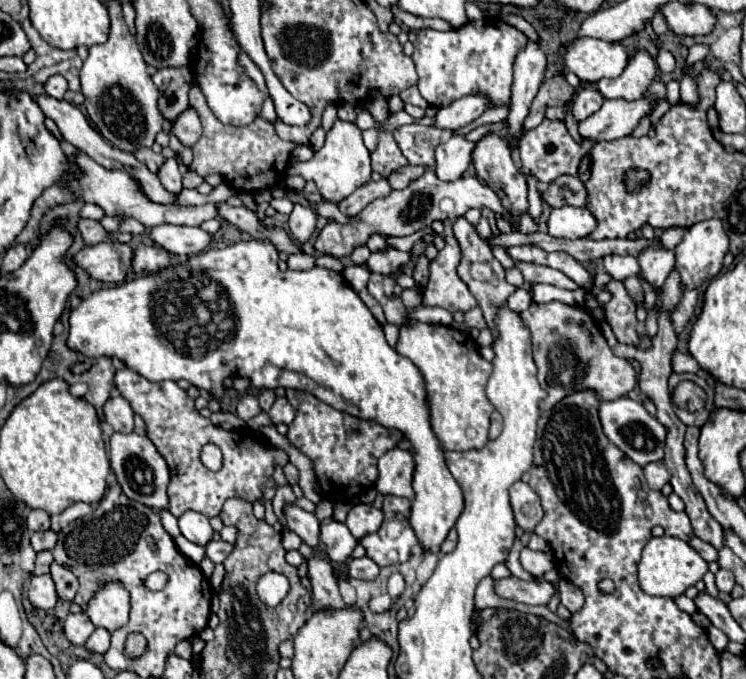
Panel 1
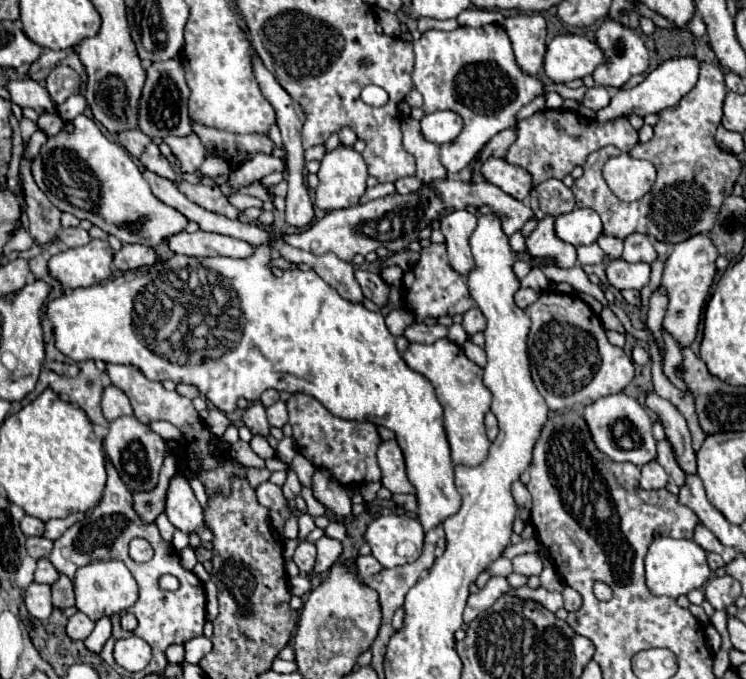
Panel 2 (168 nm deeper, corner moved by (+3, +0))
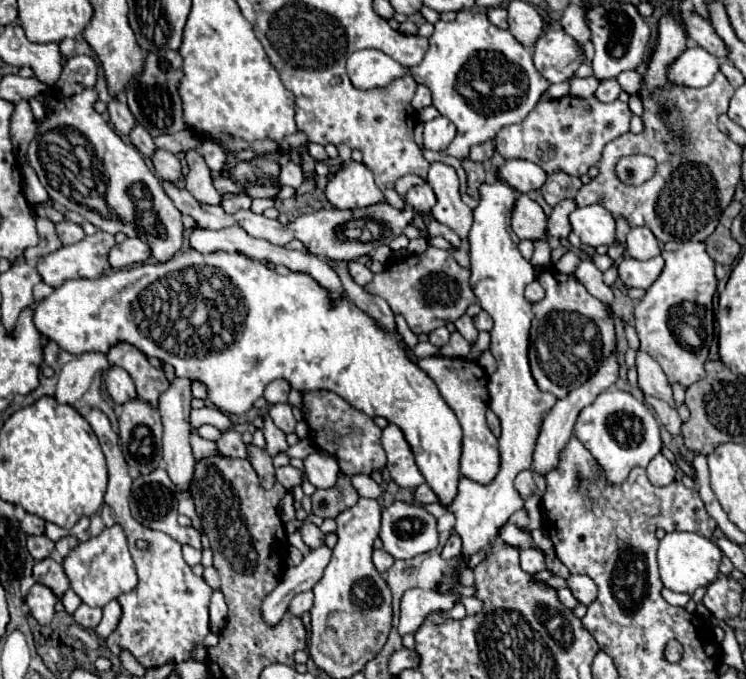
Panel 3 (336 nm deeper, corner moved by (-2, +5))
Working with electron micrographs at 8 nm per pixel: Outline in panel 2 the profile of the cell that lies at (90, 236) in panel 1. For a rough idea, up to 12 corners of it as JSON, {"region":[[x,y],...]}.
{"region":[[60,228],[66,248],[86,246],[92,238],[84,228]]}

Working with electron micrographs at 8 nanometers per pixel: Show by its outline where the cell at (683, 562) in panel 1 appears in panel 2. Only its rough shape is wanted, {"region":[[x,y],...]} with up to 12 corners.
{"region":[[654,538],[646,586],[678,598],[710,578],[694,540]]}

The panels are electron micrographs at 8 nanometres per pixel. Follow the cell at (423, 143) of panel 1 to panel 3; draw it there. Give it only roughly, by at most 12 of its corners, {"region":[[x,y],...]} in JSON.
{"region":[[433,163],[433,217],[467,241],[473,211],[459,197],[455,169]]}

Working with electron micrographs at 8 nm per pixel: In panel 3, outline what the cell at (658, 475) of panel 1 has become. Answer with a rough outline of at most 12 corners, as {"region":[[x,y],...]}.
{"region":[[663,453],[647,465],[653,485],[669,485],[675,479],[673,465]]}

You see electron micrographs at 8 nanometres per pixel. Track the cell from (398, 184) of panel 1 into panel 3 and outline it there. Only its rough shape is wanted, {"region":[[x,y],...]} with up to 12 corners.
{"region":[[425,183],[405,195],[405,203],[421,215],[431,215],[435,193]]}

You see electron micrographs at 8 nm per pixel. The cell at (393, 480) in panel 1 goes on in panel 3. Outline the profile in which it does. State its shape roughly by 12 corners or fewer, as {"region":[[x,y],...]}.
{"region":[[383,429],[387,469],[399,487],[415,489],[425,479],[403,431]]}

